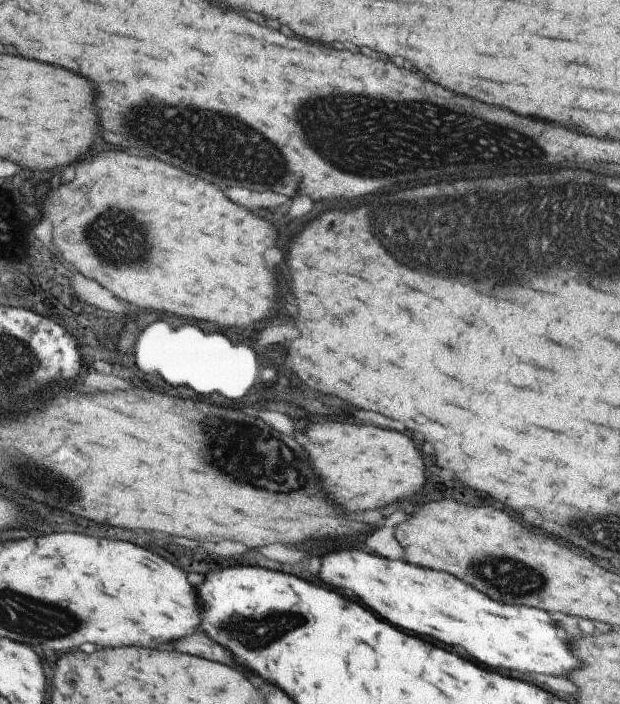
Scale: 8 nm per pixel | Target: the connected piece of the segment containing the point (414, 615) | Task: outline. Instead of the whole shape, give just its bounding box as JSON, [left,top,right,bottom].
[319,550,581,676]

